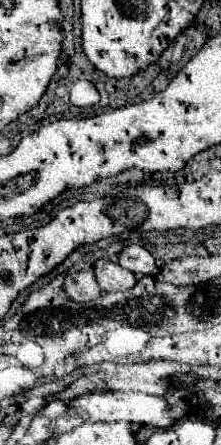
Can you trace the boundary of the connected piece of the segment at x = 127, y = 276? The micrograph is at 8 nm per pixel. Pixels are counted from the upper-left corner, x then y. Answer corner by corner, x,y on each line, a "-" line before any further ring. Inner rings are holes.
100,258
94,262
94,278
102,290
126,290
134,284
134,274
120,268
116,262
108,258

